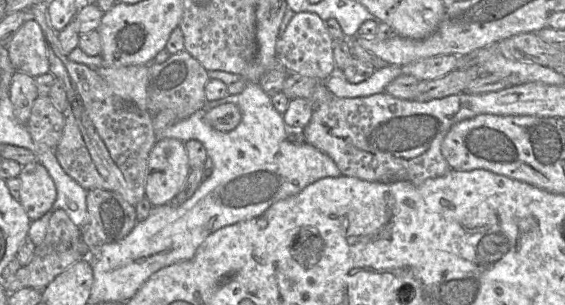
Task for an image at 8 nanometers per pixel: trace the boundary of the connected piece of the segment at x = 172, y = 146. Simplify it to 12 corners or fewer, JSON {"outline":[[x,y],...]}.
{"outline":[[158,140],[145,196],[171,203],[190,173],[186,145]]}

